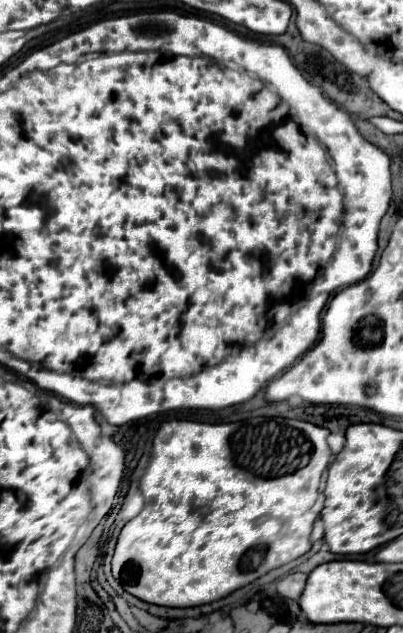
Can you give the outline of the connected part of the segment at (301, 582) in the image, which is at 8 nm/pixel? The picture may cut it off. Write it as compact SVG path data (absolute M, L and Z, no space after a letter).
M289 573L287 577L277 581L277 591L287 599L299 599L305 589L305 581L307 581L305 573Z

